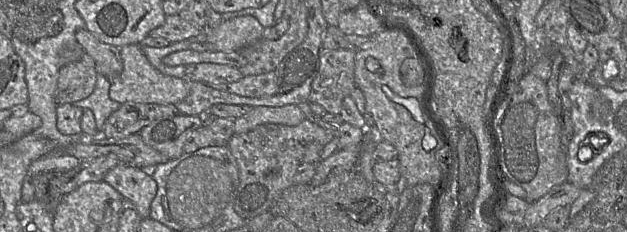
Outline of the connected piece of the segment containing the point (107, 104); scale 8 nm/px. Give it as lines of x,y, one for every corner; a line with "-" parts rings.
98,73
93,93
89,97
73,103
74,106
83,110
90,109
94,113
99,134
102,133
103,126
108,117
121,106
120,103
110,98
110,86
110,80

